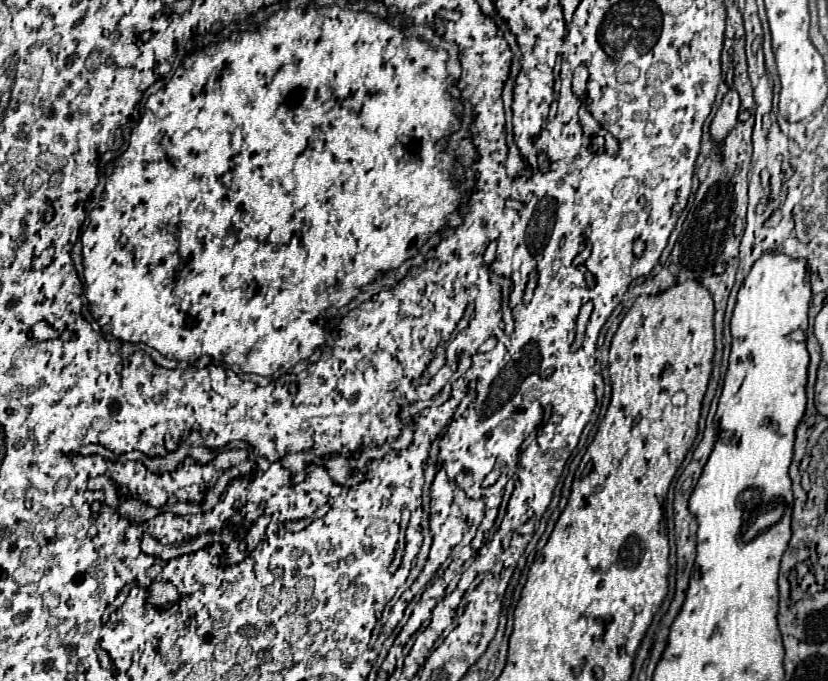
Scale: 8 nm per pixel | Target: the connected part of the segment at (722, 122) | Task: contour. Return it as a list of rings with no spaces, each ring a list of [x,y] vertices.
[[[731,90],[731,92],[727,92],[723,96],[723,104],[717,110],[717,114],[713,118],[713,124],[711,124],[711,134],[713,134],[713,138],[717,142],[721,142],[731,132],[731,128],[735,126],[739,106],[741,106],[741,100],[739,100],[737,90]]]

